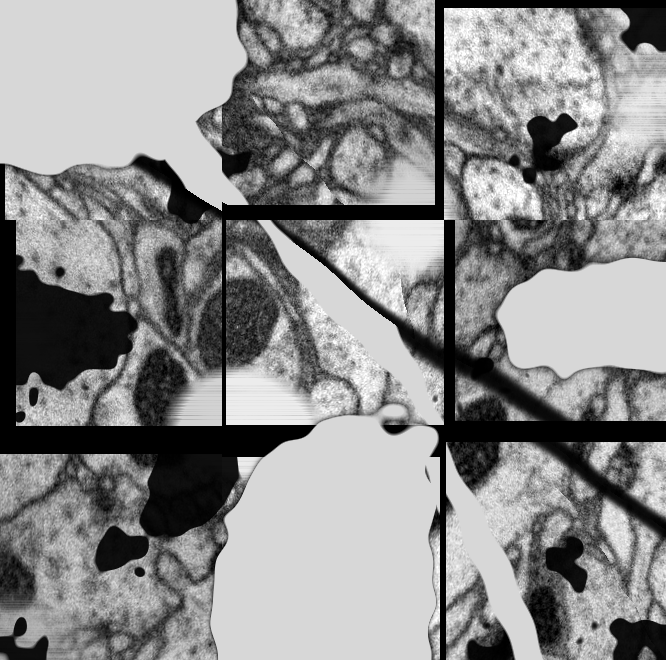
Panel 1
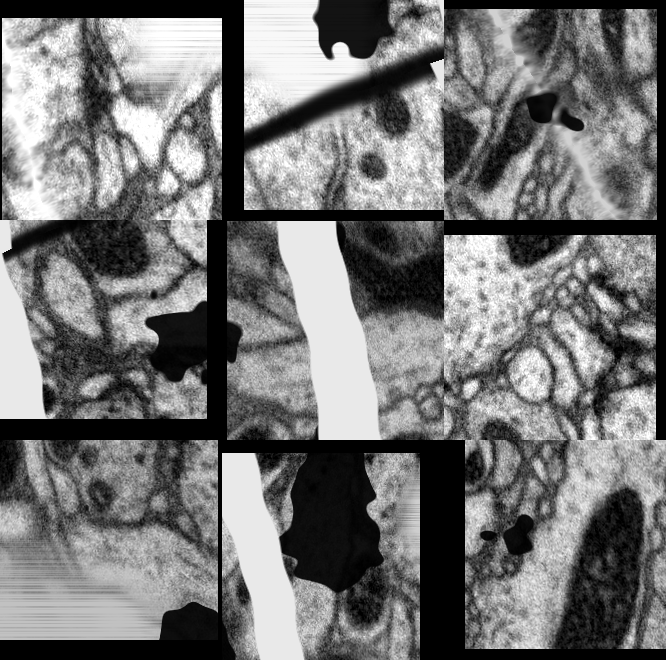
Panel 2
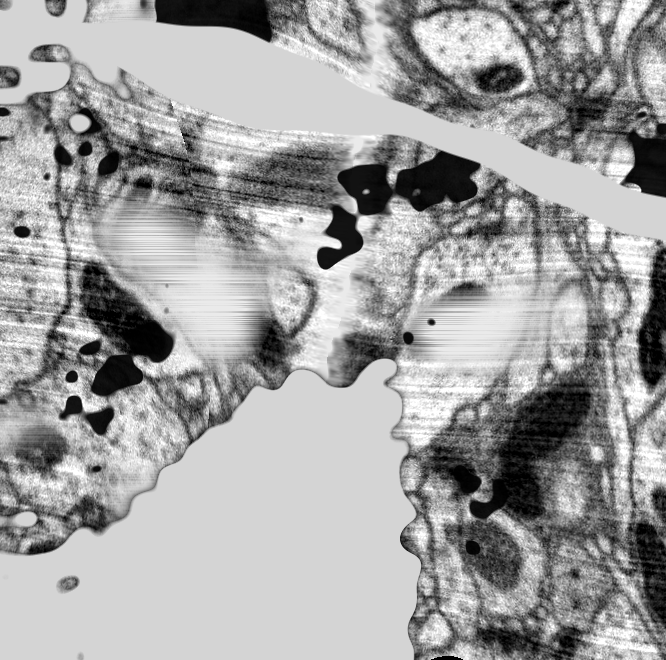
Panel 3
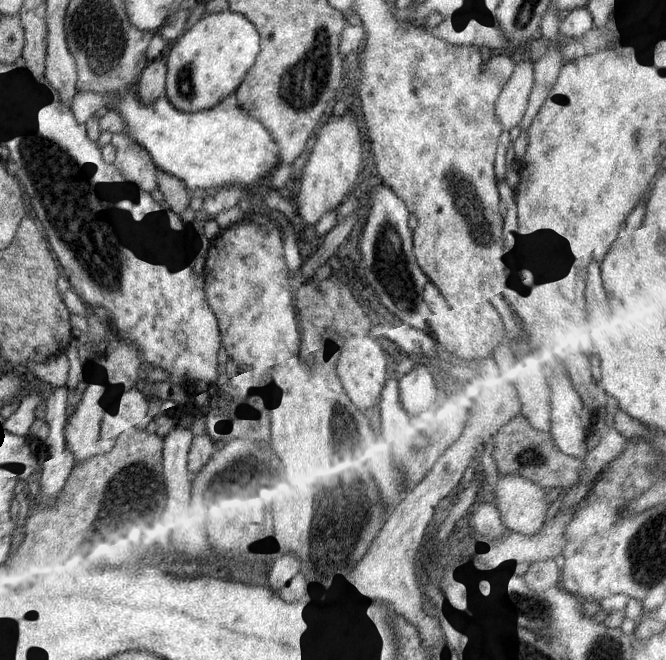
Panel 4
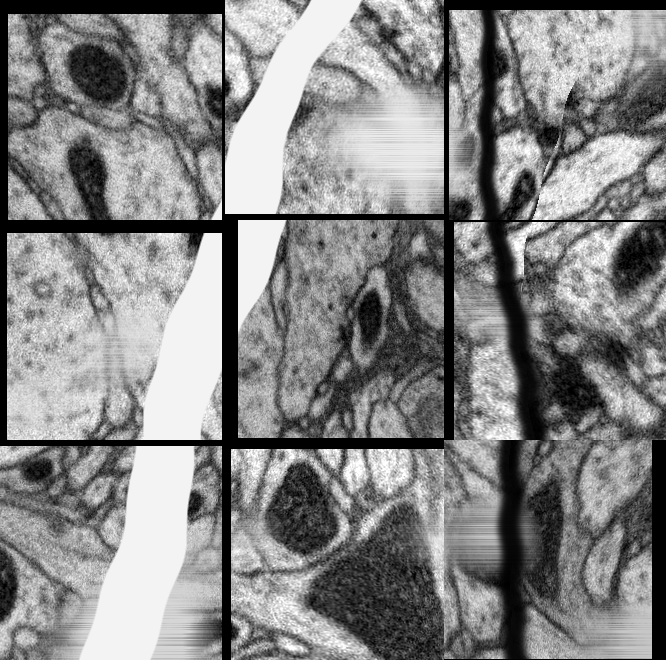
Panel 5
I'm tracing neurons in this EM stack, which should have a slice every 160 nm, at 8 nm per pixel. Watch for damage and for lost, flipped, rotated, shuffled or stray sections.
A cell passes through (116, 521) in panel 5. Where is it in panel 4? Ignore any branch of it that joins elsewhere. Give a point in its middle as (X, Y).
(520, 504)

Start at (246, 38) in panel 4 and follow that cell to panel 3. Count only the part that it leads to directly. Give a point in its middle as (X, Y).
(469, 46)

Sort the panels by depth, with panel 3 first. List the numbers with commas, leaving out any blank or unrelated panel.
3, 1, 2, 4, 5

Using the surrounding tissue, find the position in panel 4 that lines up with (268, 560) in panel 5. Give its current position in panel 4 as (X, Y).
(426, 498)

